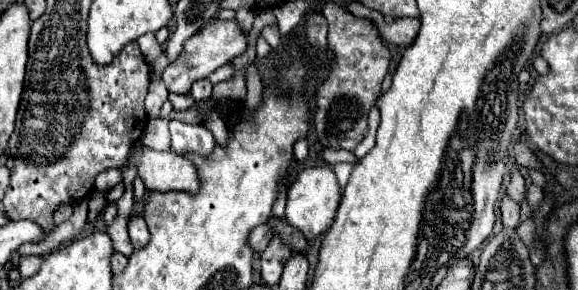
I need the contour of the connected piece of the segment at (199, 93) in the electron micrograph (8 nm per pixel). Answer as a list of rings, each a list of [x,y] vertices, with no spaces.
[[[201,79],[201,81],[193,83],[193,87],[191,87],[191,97],[193,97],[195,101],[209,99],[211,93],[213,93],[213,85],[209,83],[209,79]]]

